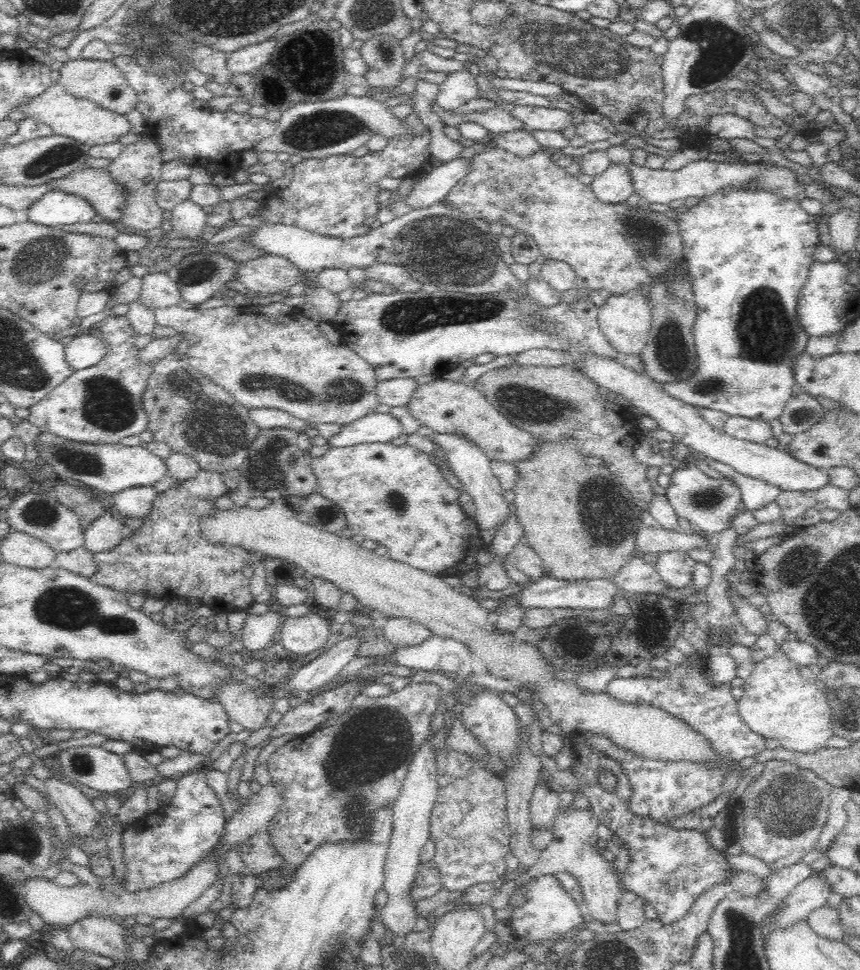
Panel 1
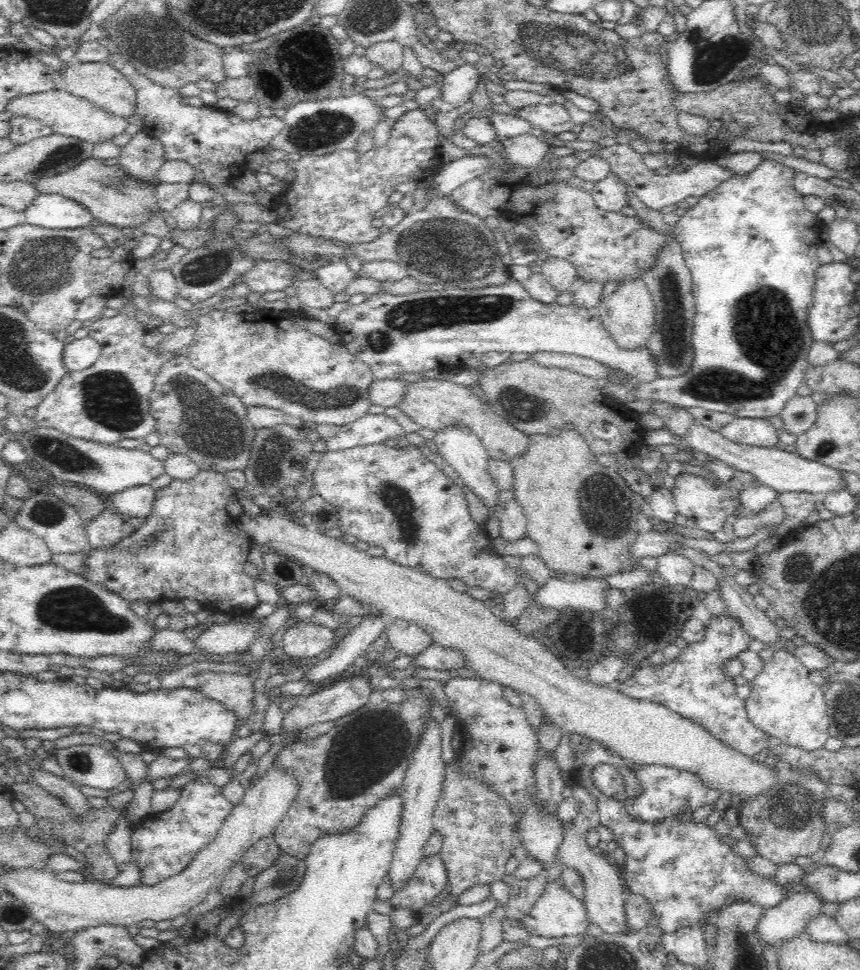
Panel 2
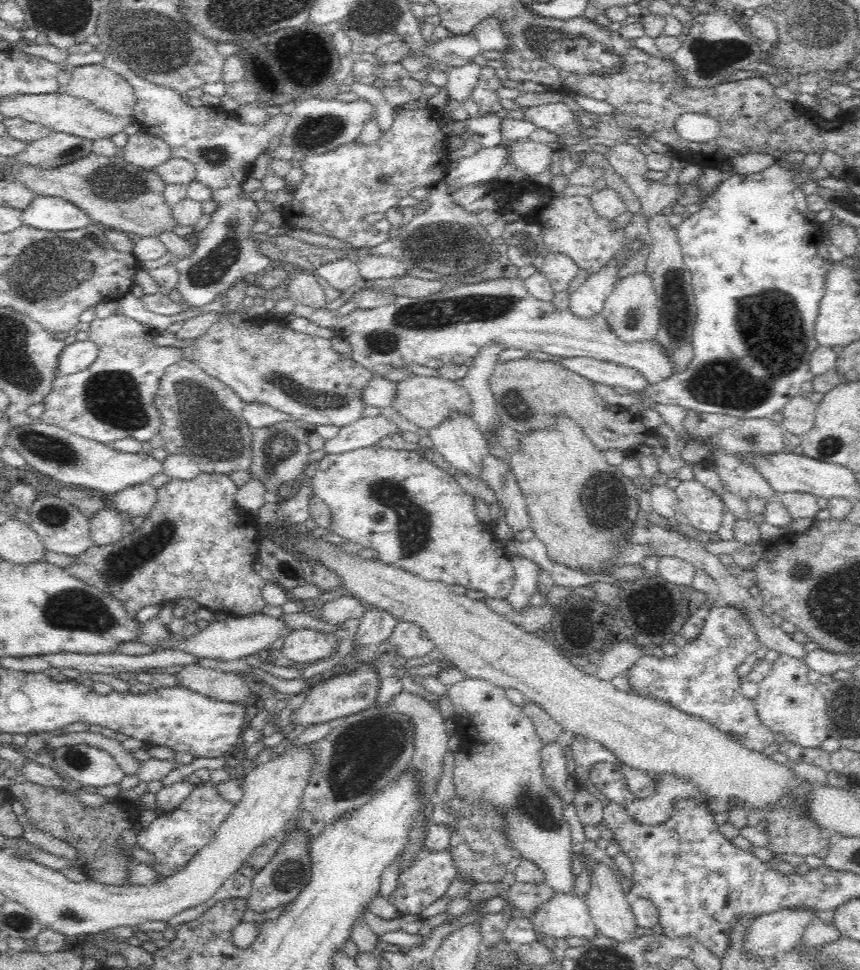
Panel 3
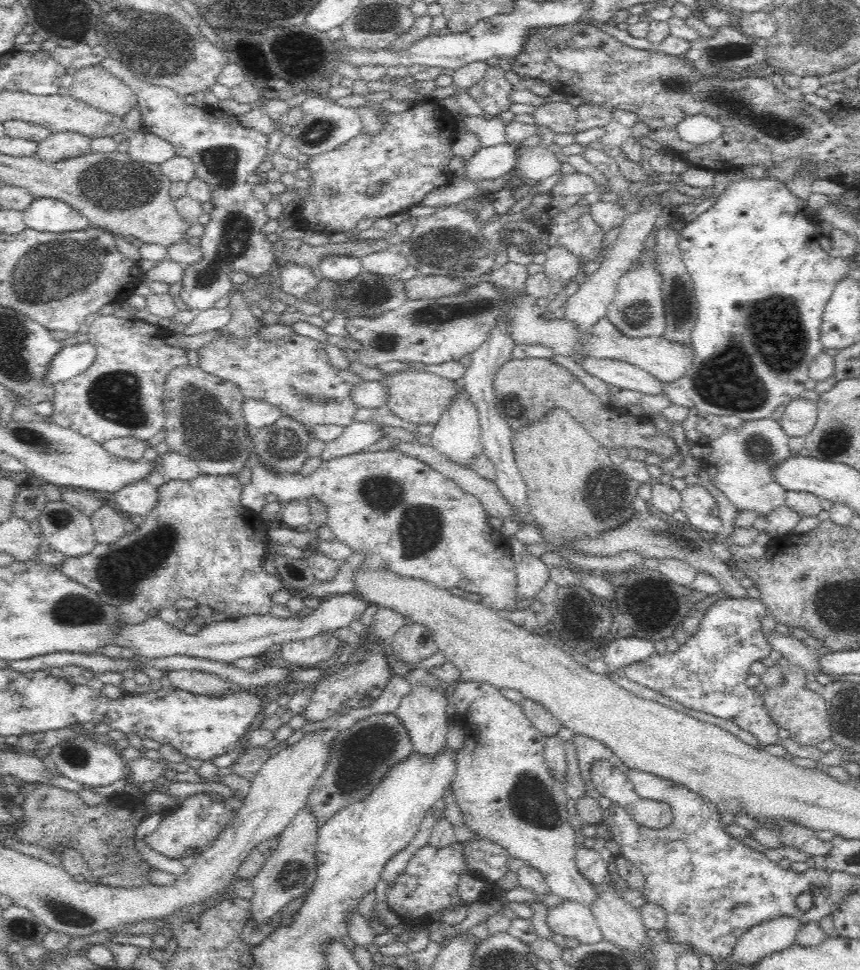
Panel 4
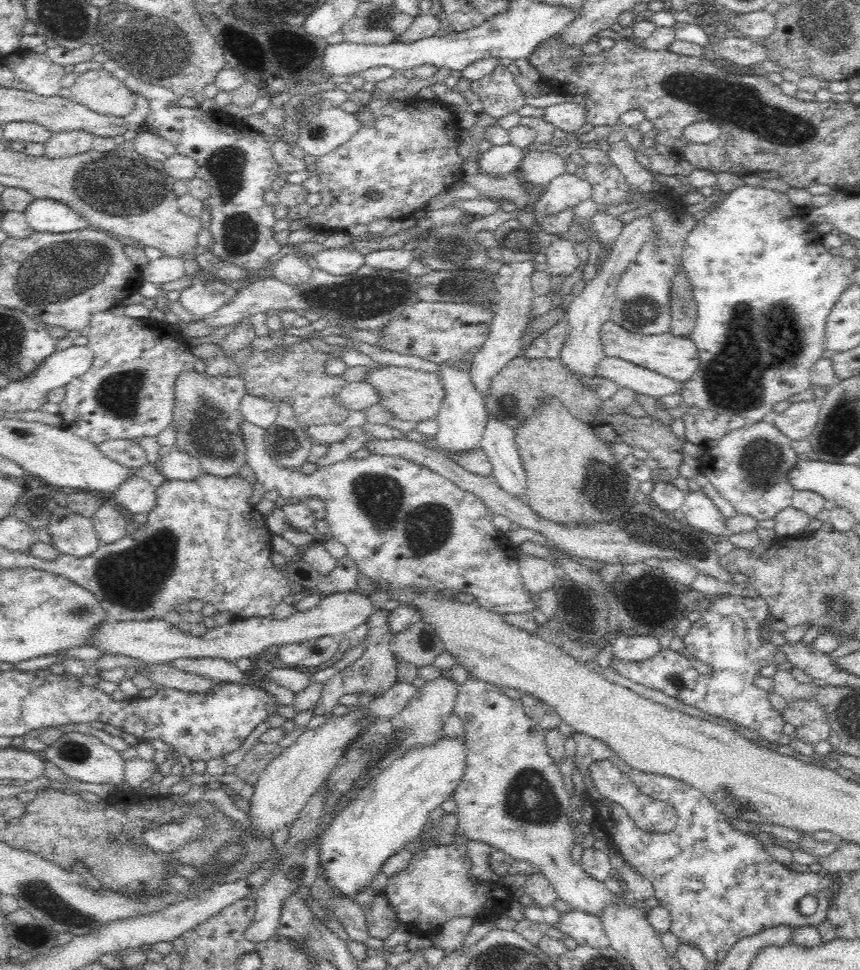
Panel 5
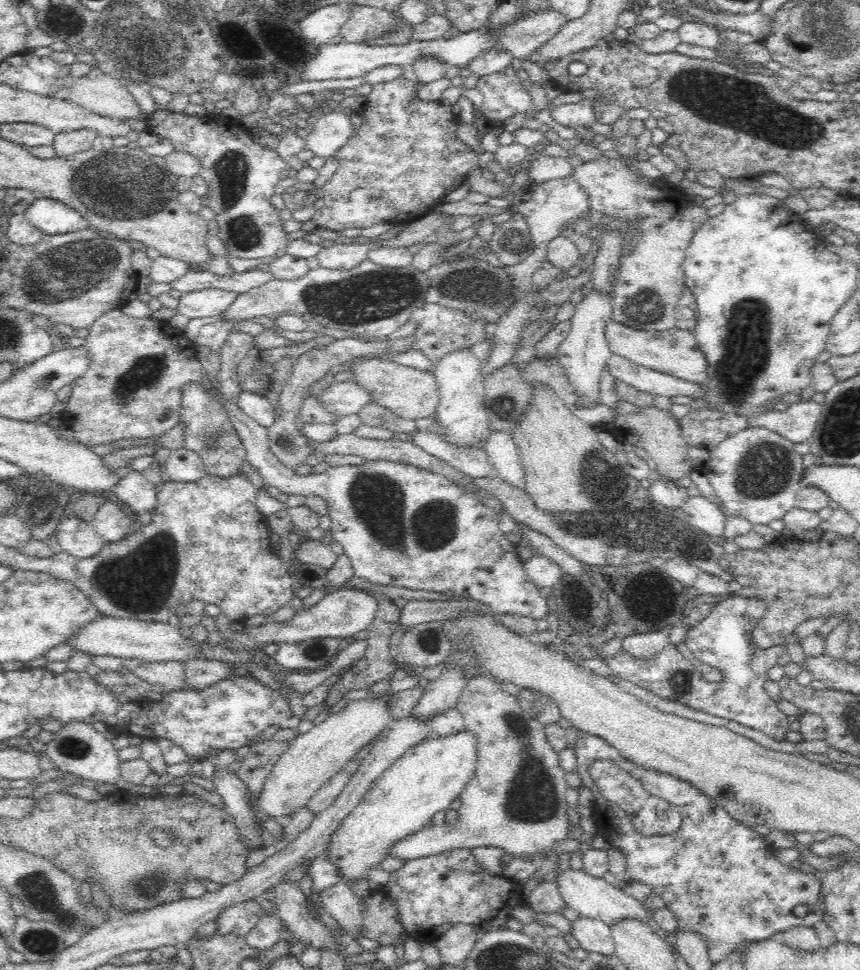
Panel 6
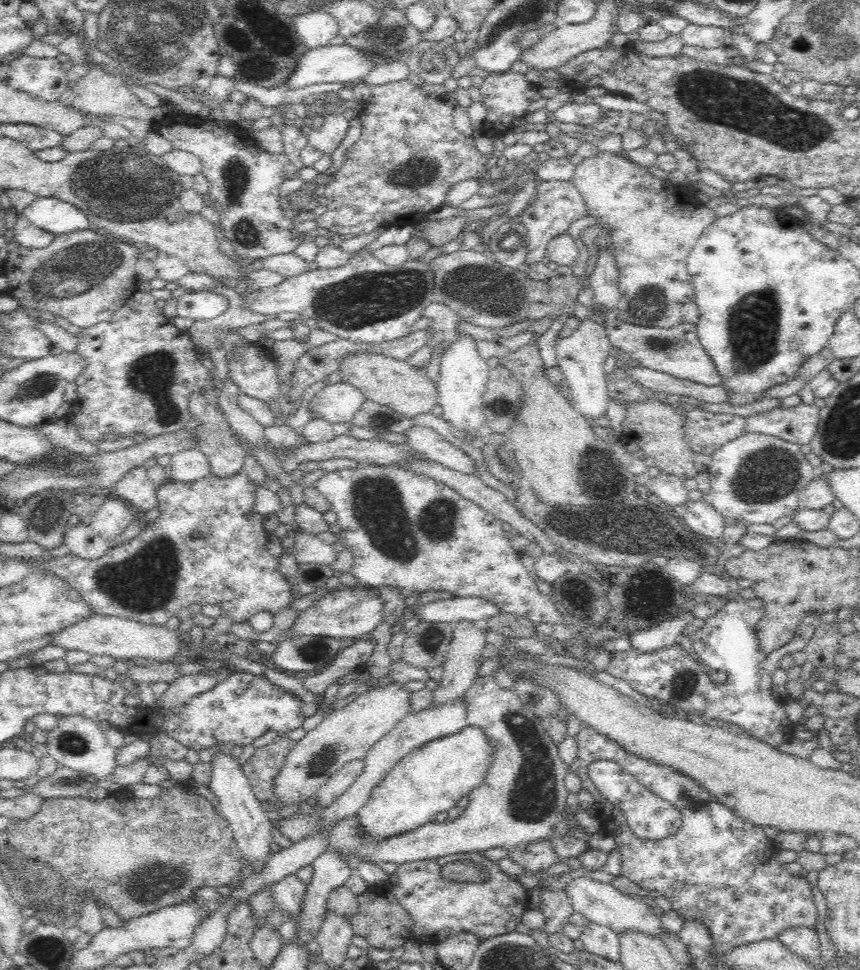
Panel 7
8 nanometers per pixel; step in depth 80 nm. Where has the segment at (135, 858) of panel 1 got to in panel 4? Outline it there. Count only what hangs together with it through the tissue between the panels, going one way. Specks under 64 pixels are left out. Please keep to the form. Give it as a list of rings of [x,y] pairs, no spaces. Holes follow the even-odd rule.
[[[197,793],[192,796],[192,798],[188,798],[182,806],[179,806],[176,814],[164,818],[160,826],[158,826],[152,834],[148,834],[148,836],[144,838],[144,842],[146,842],[152,850],[158,852],[158,854],[162,854],[162,856],[185,861],[187,851],[190,851],[191,849],[198,849],[198,851],[203,850],[205,847],[209,846],[209,844],[214,842],[221,834],[223,827],[230,823],[235,814],[229,810],[229,807],[230,806],[222,806],[222,804],[218,804],[218,802],[213,802],[209,798],[209,794],[203,796],[202,794]]]

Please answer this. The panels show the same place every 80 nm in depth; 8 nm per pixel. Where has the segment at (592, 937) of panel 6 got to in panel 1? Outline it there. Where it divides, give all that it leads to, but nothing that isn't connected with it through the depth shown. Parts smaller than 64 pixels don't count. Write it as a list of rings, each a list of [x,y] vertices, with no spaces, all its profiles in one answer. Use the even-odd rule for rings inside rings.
[[[543,875],[531,879],[527,884],[527,902],[513,912],[509,922],[510,927],[518,939],[537,942],[563,938],[567,933],[586,924],[578,906],[579,904],[563,889],[555,876]]]

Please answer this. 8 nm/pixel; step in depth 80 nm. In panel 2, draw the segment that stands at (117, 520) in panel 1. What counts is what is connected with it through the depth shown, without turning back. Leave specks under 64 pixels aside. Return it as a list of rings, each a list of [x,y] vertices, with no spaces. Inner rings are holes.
[[[110,506],[86,524],[86,532],[91,548],[106,548],[118,544],[122,537],[122,518]]]

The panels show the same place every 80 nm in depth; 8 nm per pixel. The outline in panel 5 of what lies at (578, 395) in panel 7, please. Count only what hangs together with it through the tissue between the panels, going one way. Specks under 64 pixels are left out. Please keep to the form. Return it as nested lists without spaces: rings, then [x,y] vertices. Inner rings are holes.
[[[652,215],[638,218],[628,225],[623,225],[622,232],[613,246],[612,252],[603,264],[602,270],[590,272],[585,280],[585,288],[580,295],[572,299],[570,309],[565,315],[569,328],[567,340],[562,347],[559,360],[581,382],[583,388],[589,388],[590,380],[598,378],[598,365],[608,358],[606,349],[602,345],[602,326],[611,321],[610,314],[614,305],[615,292],[625,266],[628,266],[636,258],[638,250],[641,249],[644,241],[648,238],[648,234],[650,234],[650,230],[652,230],[650,217]]]

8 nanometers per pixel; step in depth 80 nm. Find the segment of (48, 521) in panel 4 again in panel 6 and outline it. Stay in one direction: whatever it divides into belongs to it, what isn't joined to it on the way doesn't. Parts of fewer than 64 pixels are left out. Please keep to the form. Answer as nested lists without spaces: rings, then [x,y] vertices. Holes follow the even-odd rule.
[[[64,516],[55,532],[55,538],[63,552],[76,558],[94,558],[94,555],[110,544],[92,528],[91,522],[78,517]]]

